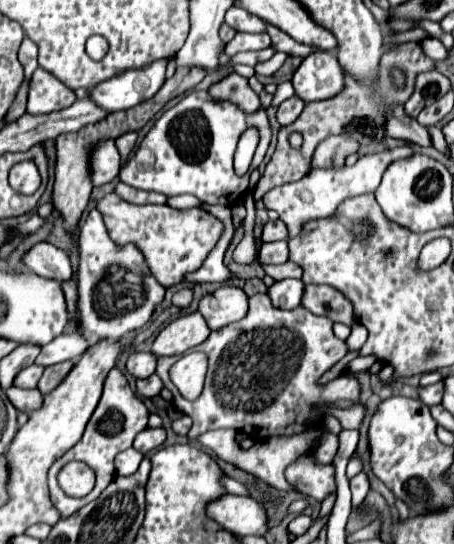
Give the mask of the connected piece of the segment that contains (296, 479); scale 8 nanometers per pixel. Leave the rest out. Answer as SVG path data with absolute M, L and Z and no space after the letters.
M306 454L286 468L286 480L304 496L324 500L326 494L336 492L334 466L314 464L312 456Z

